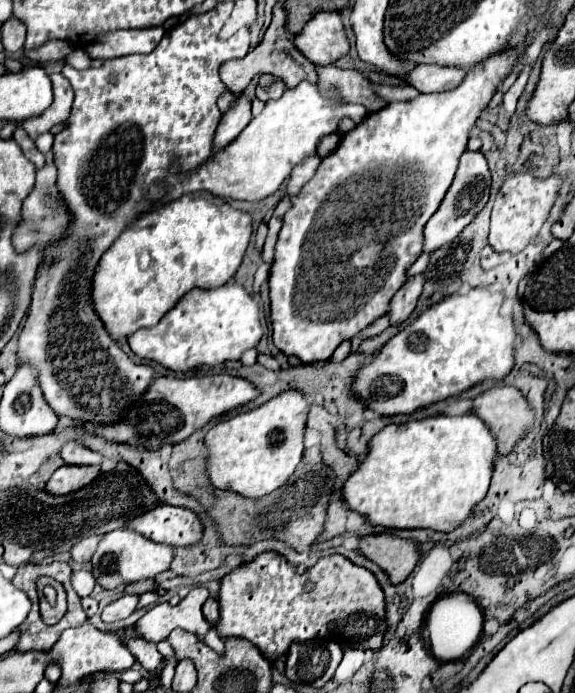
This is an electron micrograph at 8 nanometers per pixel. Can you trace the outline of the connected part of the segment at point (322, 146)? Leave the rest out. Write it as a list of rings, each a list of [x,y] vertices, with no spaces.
[[[333,133],[323,137],[321,139],[321,142],[319,142],[319,146],[317,148],[317,154],[321,158],[324,158],[330,153],[332,153],[332,151],[334,152],[339,145],[340,139],[341,138],[337,133]]]

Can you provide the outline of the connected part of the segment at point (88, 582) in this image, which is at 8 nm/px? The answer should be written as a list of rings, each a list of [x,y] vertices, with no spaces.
[[[75,570],[73,576],[71,576],[71,584],[73,584],[73,590],[79,596],[89,596],[93,592],[95,578],[93,578],[93,574],[89,570]]]

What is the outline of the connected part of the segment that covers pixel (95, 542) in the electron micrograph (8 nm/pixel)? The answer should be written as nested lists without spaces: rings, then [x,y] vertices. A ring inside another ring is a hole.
[[[87,536],[77,546],[71,548],[71,558],[75,562],[89,562],[99,546],[99,536]]]

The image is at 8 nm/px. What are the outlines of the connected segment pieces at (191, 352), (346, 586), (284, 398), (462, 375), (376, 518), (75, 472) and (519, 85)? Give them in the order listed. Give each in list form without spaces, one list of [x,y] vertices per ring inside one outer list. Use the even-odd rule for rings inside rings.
[[[223,284],[215,290],[203,290],[195,288],[187,292],[153,328],[141,328],[135,334],[127,338],[133,354],[139,358],[155,360],[161,366],[173,370],[173,372],[189,372],[197,366],[217,366],[223,364],[225,360],[239,360],[241,354],[249,348],[255,348],[263,336],[263,326],[261,326],[261,308],[259,302],[239,284]]]
[[[263,552],[259,556],[255,556],[251,562],[243,562],[241,566],[237,566],[235,570],[231,570],[229,574],[223,576],[221,580],[221,590],[219,590],[219,618],[213,626],[213,630],[221,636],[221,638],[229,638],[229,636],[239,636],[239,638],[247,638],[249,642],[253,642],[261,654],[269,660],[269,662],[275,662],[277,658],[281,658],[283,654],[287,654],[289,646],[291,644],[303,644],[303,642],[309,642],[309,640],[329,640],[329,642],[339,642],[343,648],[359,648],[359,650],[379,650],[383,646],[383,636],[387,632],[387,606],[385,606],[385,594],[375,578],[375,574],[363,566],[357,566],[353,564],[351,560],[347,560],[345,556],[341,554],[333,554],[333,556],[327,556],[327,558],[321,558],[313,568],[305,570],[303,574],[297,572],[297,568],[281,554],[277,552]],[[307,584],[313,584],[311,590],[307,590]]]
[[[285,390],[261,406],[213,426],[205,436],[211,482],[217,488],[233,490],[249,498],[261,498],[283,486],[303,456],[305,416],[307,400],[295,390]]]
[[[471,288],[467,294],[453,294],[443,298],[439,304],[425,310],[415,322],[403,328],[397,336],[393,336],[381,352],[375,354],[375,360],[359,370],[355,378],[353,390],[359,394],[363,404],[377,414],[393,416],[393,414],[411,414],[417,408],[425,408],[433,402],[447,400],[449,396],[457,396],[471,386],[491,378],[501,382],[515,364],[515,344],[517,330],[511,314],[501,314],[503,294],[489,292],[487,288]]]
[[[477,414],[463,416],[431,416],[405,424],[389,424],[373,436],[367,458],[343,486],[345,502],[351,510],[363,514],[371,524],[385,528],[429,528],[451,532],[461,526],[473,508],[485,498],[493,474],[493,458],[497,456],[497,440],[489,426]]]
[[[61,466],[59,470],[53,472],[53,476],[49,478],[49,482],[43,486],[45,492],[49,494],[57,494],[57,496],[65,496],[69,492],[81,490],[83,486],[87,486],[101,470],[99,468],[89,468],[89,466]]]
[[[527,66],[527,68],[519,74],[517,82],[515,82],[515,84],[505,92],[505,96],[503,96],[503,110],[505,110],[507,118],[511,118],[513,112],[515,112],[517,100],[519,100],[521,92],[523,92],[523,88],[525,88],[525,84],[527,84],[527,76],[529,76],[529,72],[531,72],[531,66]]]

